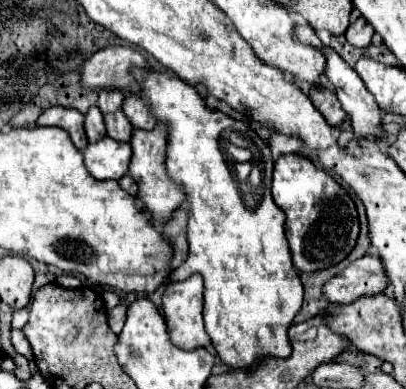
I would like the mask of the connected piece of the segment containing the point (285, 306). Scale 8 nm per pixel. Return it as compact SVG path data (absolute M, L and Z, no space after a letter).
M133 69L133 75L135 79L141 83L141 89L143 89L143 97L145 101L149 103L153 115L157 117L157 121L165 123L167 129L169 129L169 149L167 149L167 171L169 171L169 177L183 185L185 193L187 193L187 201L191 205L191 217L189 217L189 225L187 225L187 239L189 239L189 257L187 261L173 271L171 275L171 282L183 281L187 279L189 275L193 273L201 273L203 279L205 279L205 309L203 309L203 319L205 319L205 329L211 337L211 343L219 355L219 359L229 365L231 369L247 369L247 367L253 367L255 363L259 363L259 359L267 359L267 355L275 355L275 357L287 357L291 355L291 343L287 339L287 331L289 327L293 325L293 319L297 315L297 311L301 309L301 303L303 303L303 285L299 283L299 275L297 275L297 269L293 267L291 263L291 253L289 253L289 243L285 239L285 215L283 211L275 205L275 201L271 199L271 171L273 171L273 159L271 159L271 151L269 147L265 145L265 141L253 133L243 121L239 119L233 119L229 115L225 115L223 111L213 111L209 109L205 103L203 103L203 97L197 93L195 87L183 83L179 77L169 77L157 69L151 69L151 71L141 71L141 69Z

